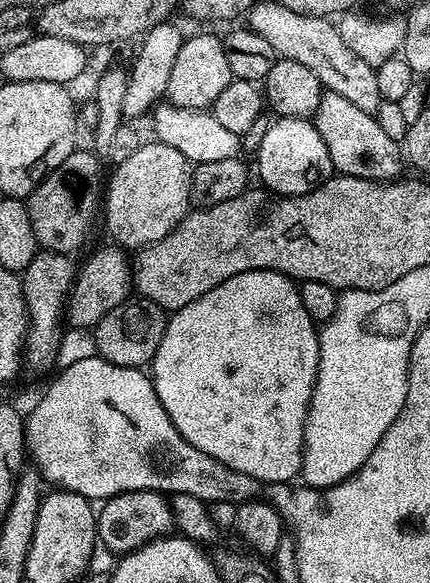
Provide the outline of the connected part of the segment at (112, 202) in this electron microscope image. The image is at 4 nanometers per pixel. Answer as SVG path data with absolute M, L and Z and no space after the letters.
M147 140L129 160L118 163L110 171L105 186L107 230L120 247L142 248L169 236L173 228L192 209L191 170L185 156L177 148L158 140Z

